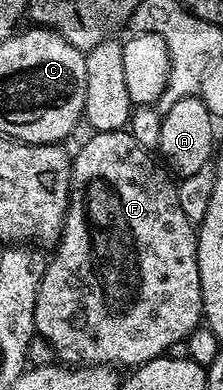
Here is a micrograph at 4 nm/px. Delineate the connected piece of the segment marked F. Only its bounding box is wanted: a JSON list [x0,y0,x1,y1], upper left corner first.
[34,130,203,369]

